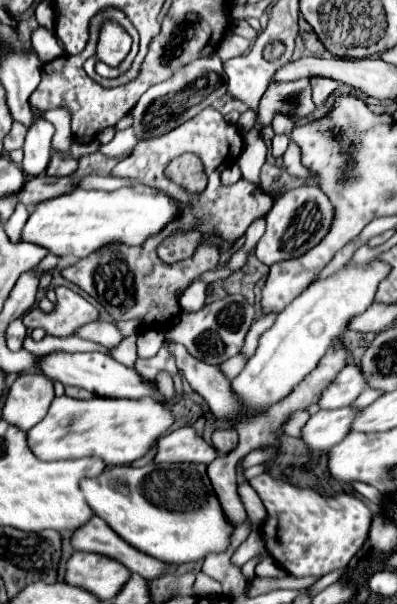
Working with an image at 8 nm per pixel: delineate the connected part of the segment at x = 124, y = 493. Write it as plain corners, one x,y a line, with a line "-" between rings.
144,464
144,466
116,466
106,468
94,478
80,482
86,504
96,516
100,516
124,542
132,548
154,556
166,564
182,564
204,558
208,552
222,552
228,548
232,526
224,518
220,502
210,486
204,464

